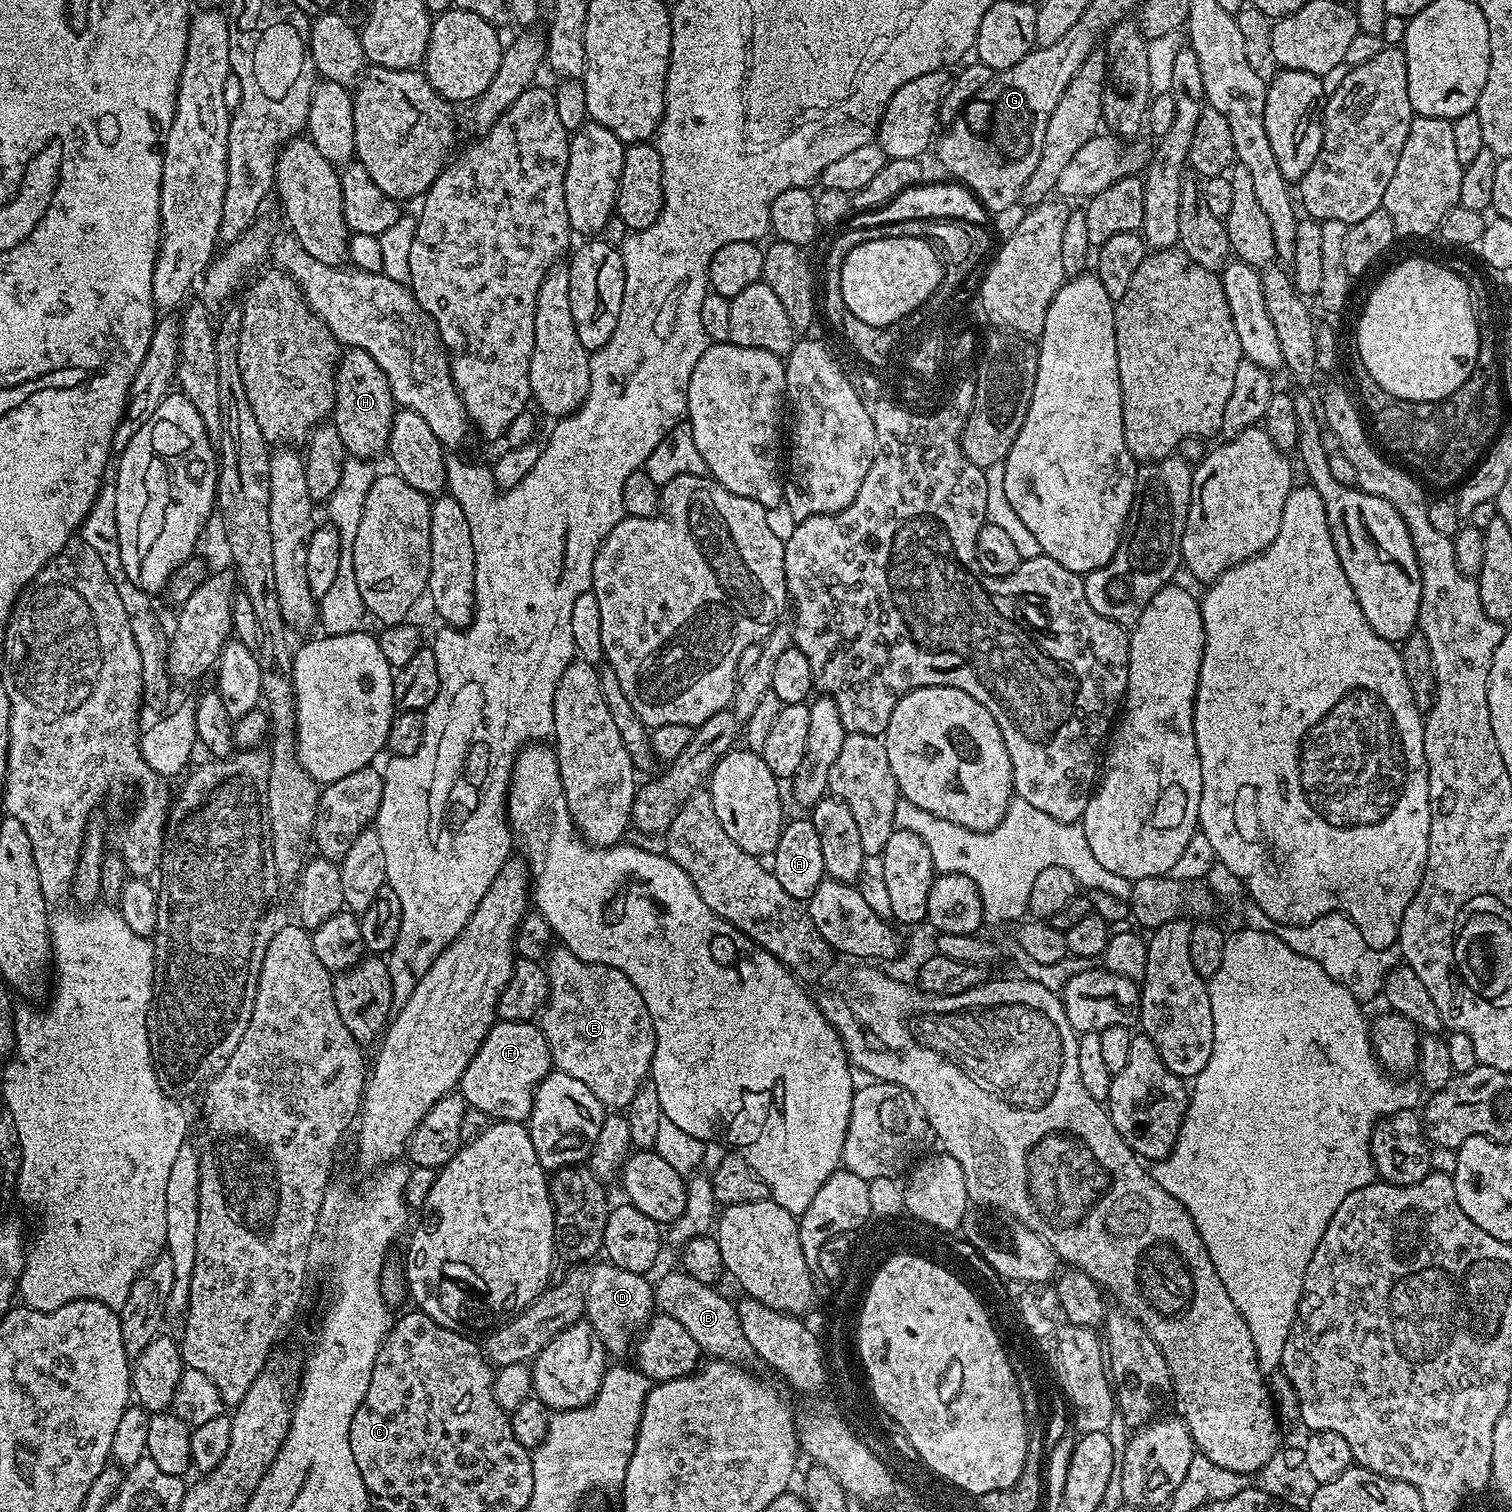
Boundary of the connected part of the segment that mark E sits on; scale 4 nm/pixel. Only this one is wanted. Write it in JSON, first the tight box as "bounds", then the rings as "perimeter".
{"bounds":[538,946,656,1109],"perimeter":[[[563,946],[553,947],[549,951],[546,957],[546,971],[548,974],[548,1002],[538,1013],[538,1027],[542,1030],[542,1034],[550,1046],[555,1071],[570,1074],[570,1078],[578,1078],[578,1082],[585,1084],[590,1089],[590,1094],[594,1094],[594,1098],[598,1098],[598,1102],[602,1102],[605,1109],[627,1109],[628,1103],[634,1098],[634,1094],[649,1079],[652,1071],[652,1059],[654,1058],[654,1042],[656,1041],[654,1022],[650,1018],[650,1010],[646,1010],[646,1002],[642,1002],[642,994],[638,994],[634,982],[630,982],[630,978],[626,978],[626,974],[622,974],[622,970],[611,968],[605,964],[582,962],[582,958],[570,954],[570,950]]]}

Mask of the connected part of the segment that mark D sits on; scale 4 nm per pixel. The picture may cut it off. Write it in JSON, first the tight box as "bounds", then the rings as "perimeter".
{"bounds":[584,1262,654,1356],"perimeter":[[[607,1262],[591,1265],[592,1273],[584,1290],[584,1316],[588,1325],[600,1341],[604,1343],[605,1353],[620,1356],[631,1349],[634,1337],[647,1325],[654,1315],[654,1284],[647,1275],[630,1270],[622,1270]]]}

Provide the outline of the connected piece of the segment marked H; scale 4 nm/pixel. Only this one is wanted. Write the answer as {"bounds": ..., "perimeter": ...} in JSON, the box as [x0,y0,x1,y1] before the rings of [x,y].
{"bounds":[330,347,398,461],"perimeter":[[[345,347],[336,362],[334,381],[334,403],[330,422],[342,437],[342,446],[346,446],[349,457],[371,461],[385,451],[392,429],[392,419],[396,417],[398,405],[392,397],[390,382],[386,374],[370,358],[370,354],[361,348]]]}

